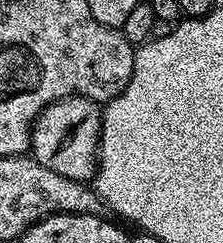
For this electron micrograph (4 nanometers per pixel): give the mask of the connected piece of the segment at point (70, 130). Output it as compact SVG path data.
M82 95L63 97L47 105L33 122L29 137L29 151L39 165L55 169L71 181L89 183L96 176L99 166L99 148L101 145L102 108L94 101Z

